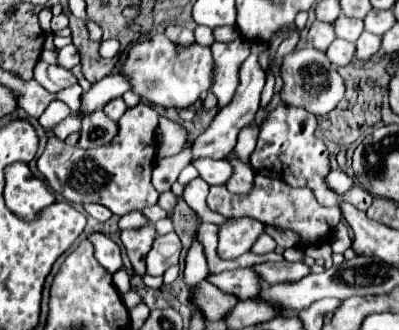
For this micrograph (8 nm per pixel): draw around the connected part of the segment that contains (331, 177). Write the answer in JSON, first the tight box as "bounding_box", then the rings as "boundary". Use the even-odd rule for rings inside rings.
{"bounding_box":[326,169,354,195],"boundary":[[[330,169],[326,175],[326,185],[336,193],[336,195],[344,195],[354,183],[352,179],[342,171],[342,169]]]}

